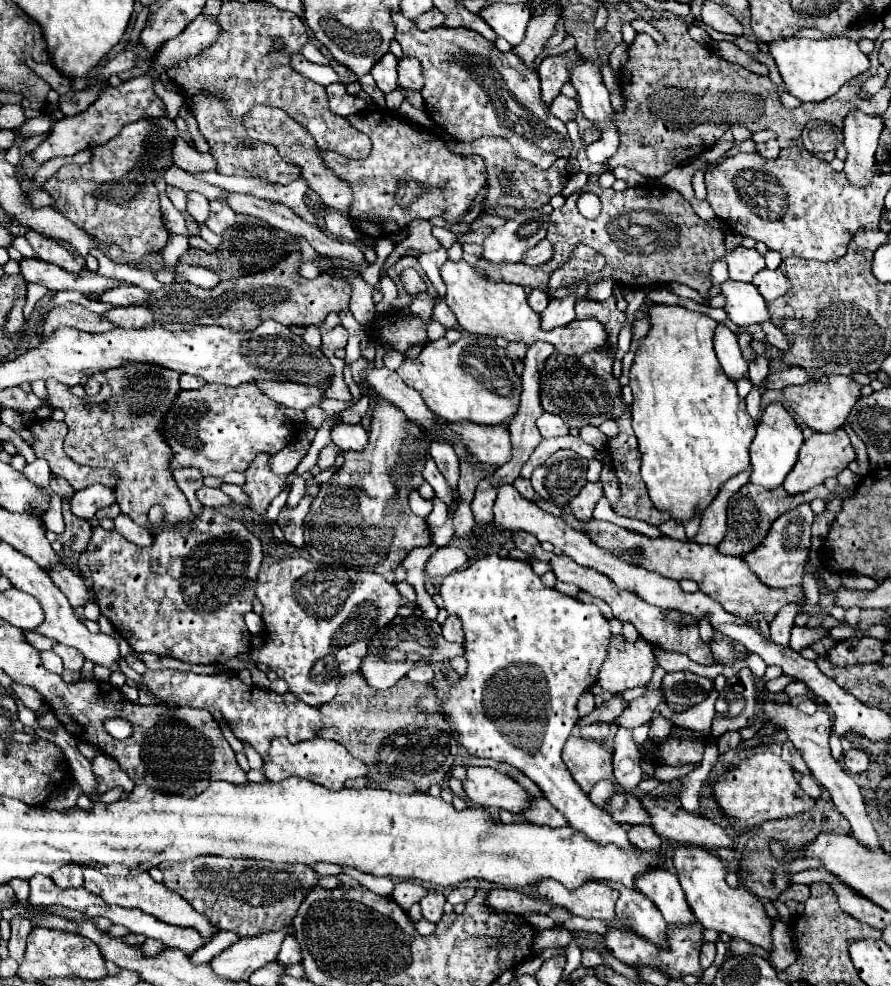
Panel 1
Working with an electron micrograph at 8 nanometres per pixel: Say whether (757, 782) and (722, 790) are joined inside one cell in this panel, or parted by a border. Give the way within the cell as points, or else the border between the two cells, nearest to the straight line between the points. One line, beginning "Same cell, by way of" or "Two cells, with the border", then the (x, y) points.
Same cell, by way of (758, 786)

